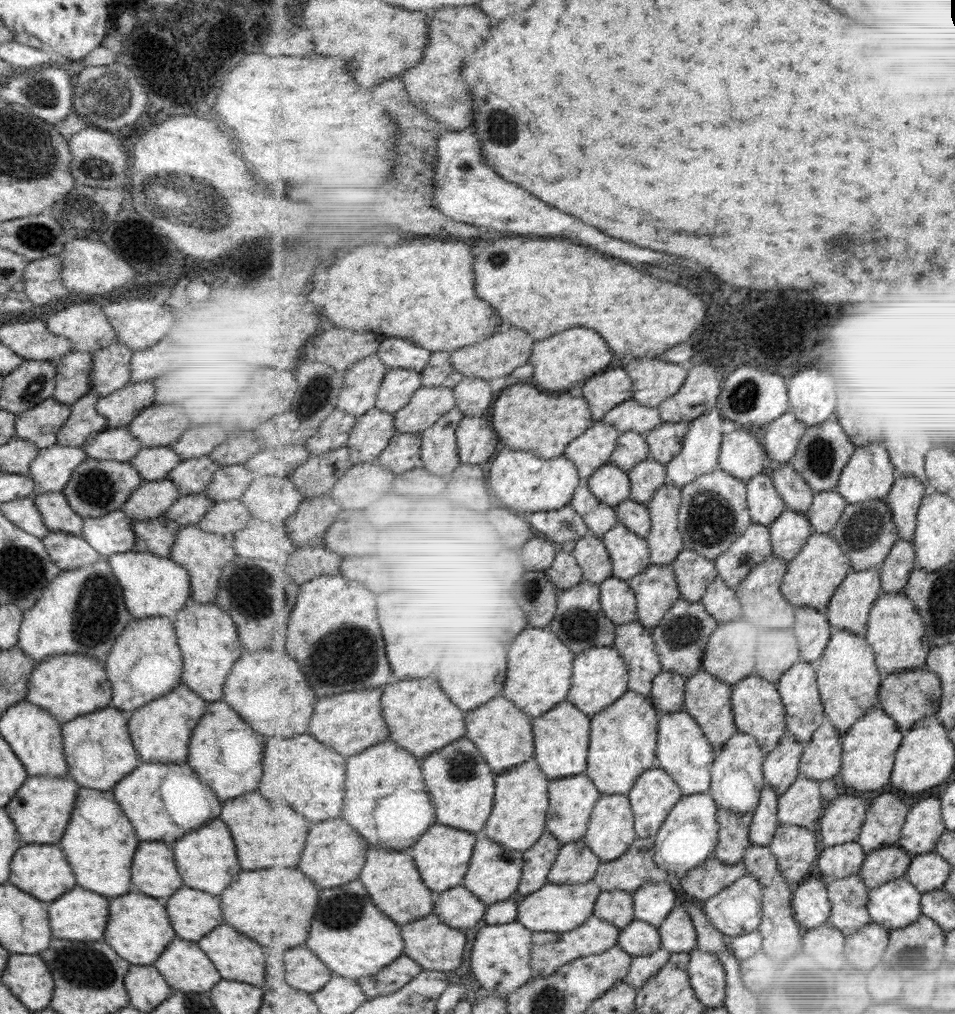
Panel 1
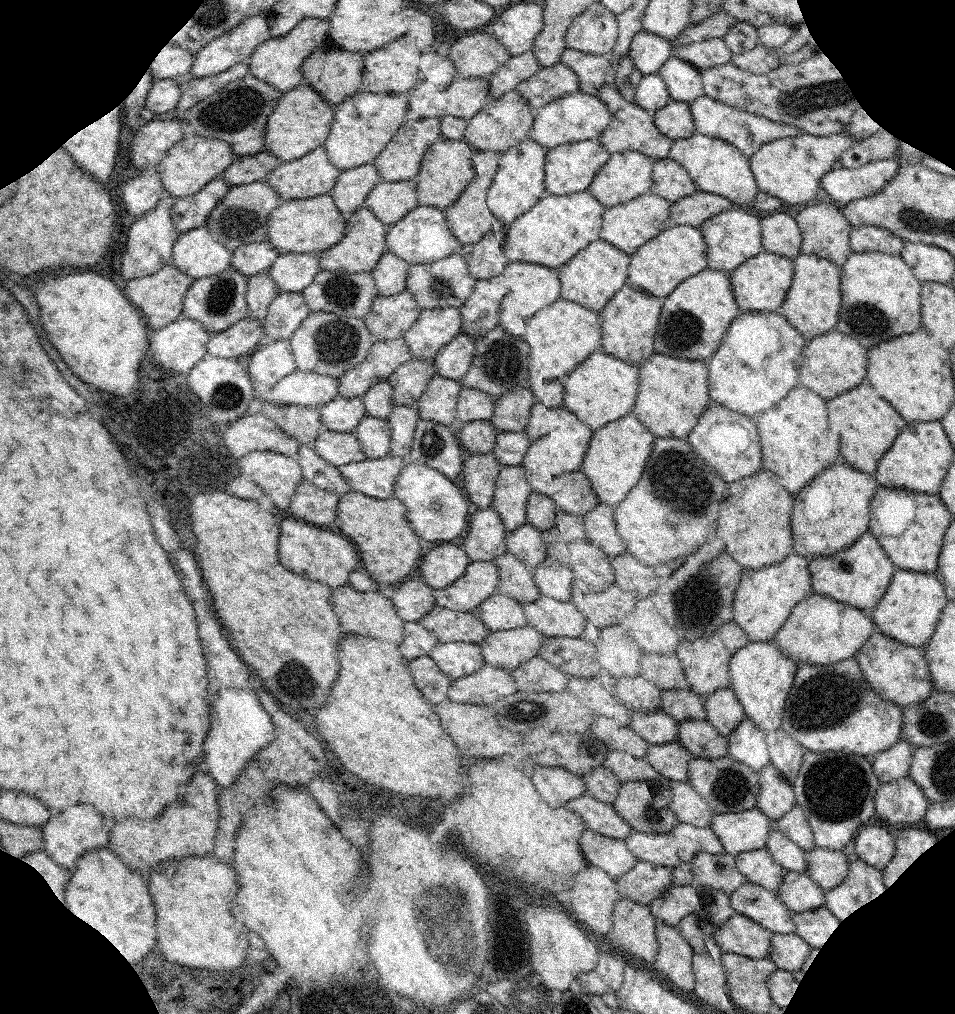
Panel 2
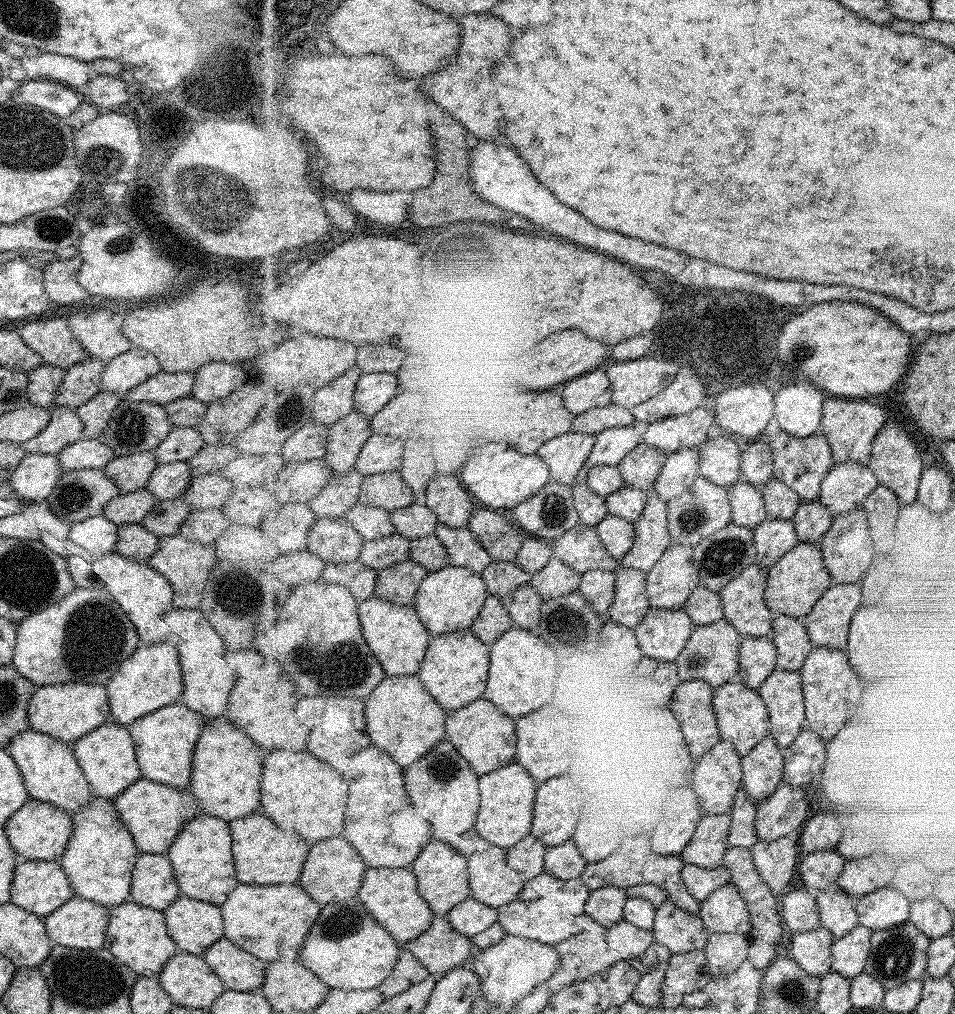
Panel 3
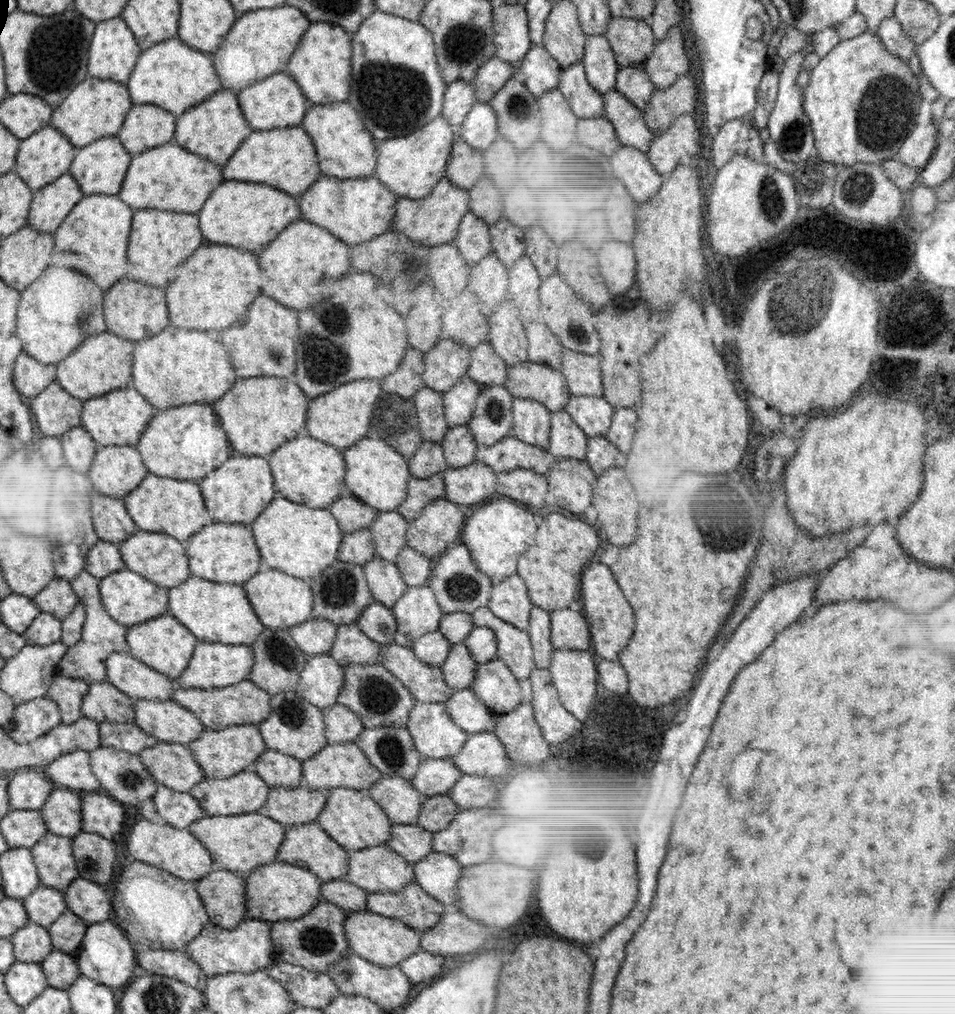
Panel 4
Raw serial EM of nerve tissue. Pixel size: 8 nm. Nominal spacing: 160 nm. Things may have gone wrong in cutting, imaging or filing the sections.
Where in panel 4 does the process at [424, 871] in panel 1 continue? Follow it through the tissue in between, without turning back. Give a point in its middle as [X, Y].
[119, 420]

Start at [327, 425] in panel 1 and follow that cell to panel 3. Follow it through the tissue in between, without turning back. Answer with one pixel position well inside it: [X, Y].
[312, 442]

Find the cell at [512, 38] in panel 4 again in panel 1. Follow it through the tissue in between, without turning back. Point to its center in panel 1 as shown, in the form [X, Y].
[22, 513]

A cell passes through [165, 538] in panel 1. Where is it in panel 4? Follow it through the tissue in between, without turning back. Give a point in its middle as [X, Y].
[464, 165]

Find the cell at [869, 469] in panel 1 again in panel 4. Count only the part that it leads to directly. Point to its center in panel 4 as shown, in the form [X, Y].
[437, 875]

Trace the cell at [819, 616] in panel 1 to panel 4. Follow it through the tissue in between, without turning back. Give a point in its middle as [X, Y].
[288, 809]

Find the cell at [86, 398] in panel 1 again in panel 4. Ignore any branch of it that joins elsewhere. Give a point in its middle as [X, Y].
[585, 102]

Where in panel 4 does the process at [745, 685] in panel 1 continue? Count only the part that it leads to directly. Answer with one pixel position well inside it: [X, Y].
[221, 755]

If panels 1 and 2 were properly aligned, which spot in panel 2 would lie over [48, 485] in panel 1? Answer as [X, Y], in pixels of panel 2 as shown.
[751, 824]

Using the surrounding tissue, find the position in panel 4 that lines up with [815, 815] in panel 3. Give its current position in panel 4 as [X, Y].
[127, 817]

